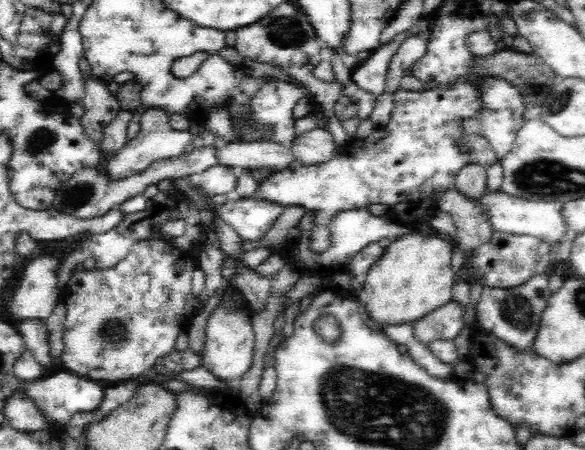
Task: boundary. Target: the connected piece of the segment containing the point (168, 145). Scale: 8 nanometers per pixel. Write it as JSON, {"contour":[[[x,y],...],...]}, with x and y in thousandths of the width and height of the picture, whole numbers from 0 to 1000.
{"contour":[[[253,240],[239,244],[241,282],[227,309],[215,313],[215,324],[191,351],[178,351],[174,376],[181,376],[183,402],[210,398],[227,387],[236,387],[250,378],[256,364],[270,356],[297,351],[315,342],[316,336],[350,327],[373,327],[376,320],[369,296],[356,291],[349,282],[332,282],[330,287],[299,287],[289,273],[289,258],[275,240]]]}

